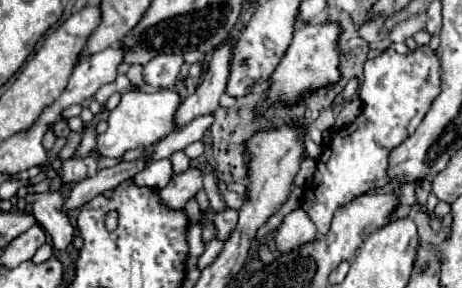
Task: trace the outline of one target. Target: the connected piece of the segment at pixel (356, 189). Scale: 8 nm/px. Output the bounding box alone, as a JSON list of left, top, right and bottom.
[303,45,441,237]

